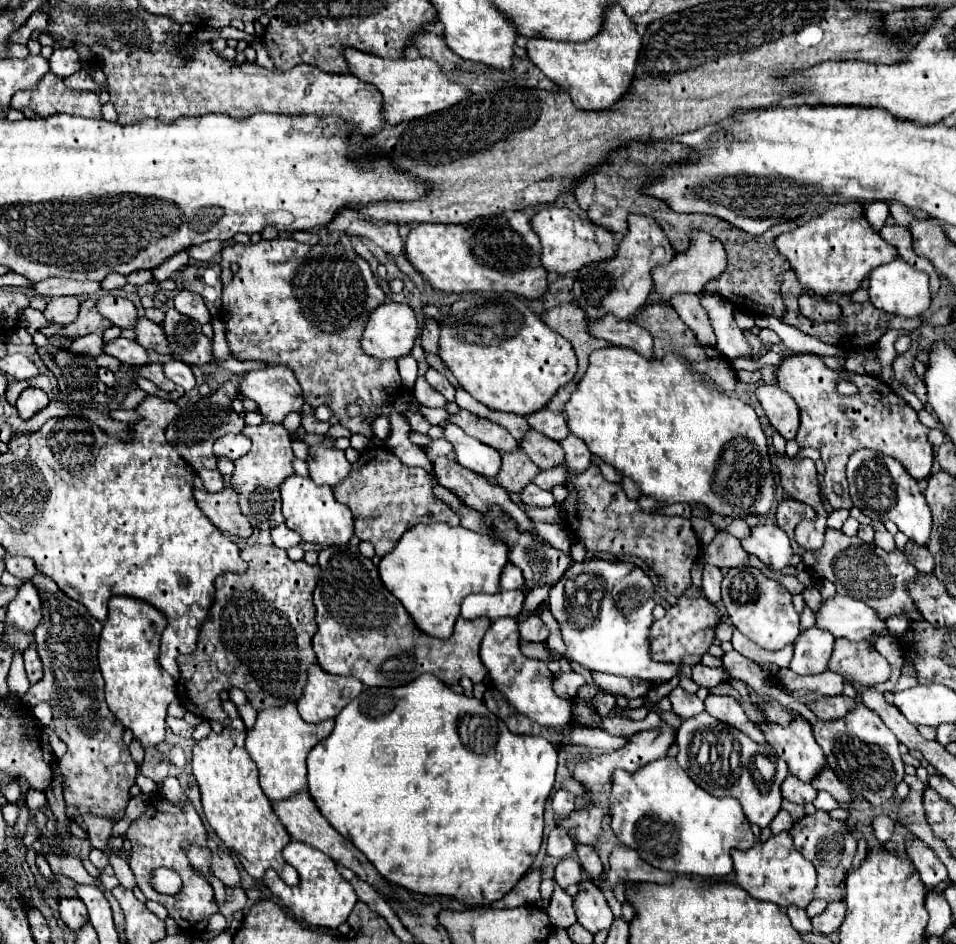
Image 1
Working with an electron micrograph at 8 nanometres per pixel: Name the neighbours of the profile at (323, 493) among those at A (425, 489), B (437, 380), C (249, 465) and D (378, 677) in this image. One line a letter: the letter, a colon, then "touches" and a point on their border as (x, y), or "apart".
A: touches (346, 507)
B: apart
C: touches (280, 497)
D: touches (335, 545)

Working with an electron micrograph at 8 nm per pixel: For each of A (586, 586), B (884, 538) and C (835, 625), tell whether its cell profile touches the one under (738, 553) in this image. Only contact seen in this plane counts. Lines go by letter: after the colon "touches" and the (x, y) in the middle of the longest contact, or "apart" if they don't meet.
A: apart
B: apart
C: apart

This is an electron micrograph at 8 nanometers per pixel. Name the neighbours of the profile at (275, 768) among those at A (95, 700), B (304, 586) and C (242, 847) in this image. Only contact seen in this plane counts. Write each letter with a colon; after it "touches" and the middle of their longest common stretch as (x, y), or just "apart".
A: apart
B: touches (277, 707)
C: touches (257, 768)

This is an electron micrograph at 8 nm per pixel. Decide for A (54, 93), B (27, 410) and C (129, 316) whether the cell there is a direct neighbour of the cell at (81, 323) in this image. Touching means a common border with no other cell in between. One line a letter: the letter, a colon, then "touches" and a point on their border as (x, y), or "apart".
A: apart
B: apart
C: touches (102, 313)

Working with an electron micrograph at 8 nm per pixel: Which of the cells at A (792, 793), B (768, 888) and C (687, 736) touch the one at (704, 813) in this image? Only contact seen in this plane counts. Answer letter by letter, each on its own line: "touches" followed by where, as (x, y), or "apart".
A: apart
B: touches (741, 850)
C: touches (711, 793)

